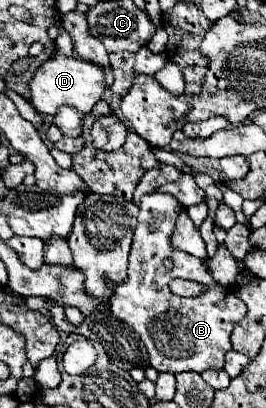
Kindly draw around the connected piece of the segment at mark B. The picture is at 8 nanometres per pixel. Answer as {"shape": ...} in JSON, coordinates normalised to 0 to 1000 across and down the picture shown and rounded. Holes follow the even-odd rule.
{"shape":[[[560,473],[530,483],[523,512],[523,547],[485,620],[477,684],[440,699],[432,723],[417,728],[417,767],[523,816],[538,846],[553,850],[560,895],[590,909],[665,919],[688,909],[763,914],[771,904],[838,904],[846,865],[868,855],[861,821],[921,772],[914,738],[898,738],[868,708],[853,713],[778,679],[763,635],[718,630],[643,605],[658,522],[680,512],[658,483],[628,473]],[[620,630],[650,635],[650,659],[620,659]],[[650,679],[718,684],[793,708],[771,708],[741,728],[695,733],[635,713],[628,694]]]}

